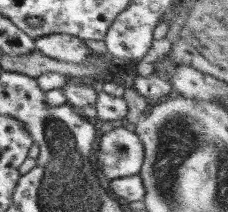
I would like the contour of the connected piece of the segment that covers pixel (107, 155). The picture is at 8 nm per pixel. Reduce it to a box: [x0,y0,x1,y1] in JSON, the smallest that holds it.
[97,126,144,179]

